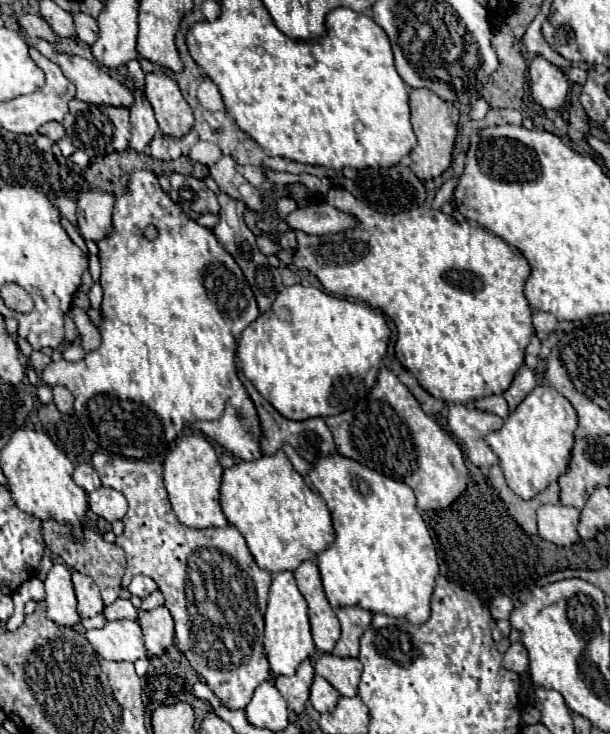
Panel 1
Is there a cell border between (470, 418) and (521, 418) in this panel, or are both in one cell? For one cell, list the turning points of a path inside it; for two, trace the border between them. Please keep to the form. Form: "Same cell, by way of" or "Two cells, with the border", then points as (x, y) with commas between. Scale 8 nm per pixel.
Two cells, with the border (499, 464), (499, 458), (497, 458), (496, 453), (486, 443), (486, 437), (494, 431), (499, 431), (504, 426), (505, 418)

